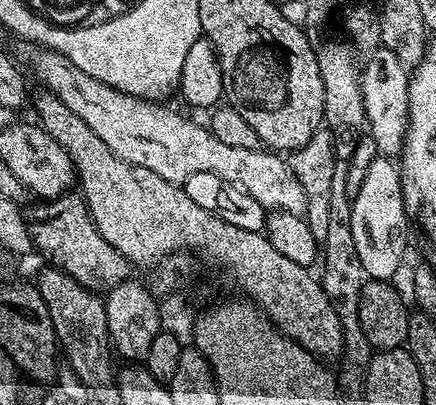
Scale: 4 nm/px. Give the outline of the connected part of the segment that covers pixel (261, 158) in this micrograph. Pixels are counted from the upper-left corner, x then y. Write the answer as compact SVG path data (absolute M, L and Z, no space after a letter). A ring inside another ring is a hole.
M21 42L19 46L19 62L25 68L28 66L40 78L37 80L43 86L49 87L54 97L58 97L58 101L62 101L62 105L70 109L70 113L78 113L78 117L82 117L82 121L86 121L86 125L90 125L90 129L94 129L94 133L98 133L98 137L102 137L102 141L106 141L106 145L110 145L112 152L122 157L122 161L142 165L142 169L158 173L158 177L162 177L167 183L181 185L186 181L186 177L192 176L193 173L214 173L242 193L250 193L250 197L254 197L254 201L258 201L258 205L262 205L265 212L285 211L291 215L304 215L306 193L302 185L298 185L298 177L294 177L287 162L277 152L271 149L237 149L234 145L226 145L218 141L218 137L214 137L214 133L208 130L207 126L200 124L199 127L194 120L183 119L168 107L159 107L159 102L127 95L90 77L90 73L82 73L82 69L78 69L78 65L62 57L62 53L26 42Z

